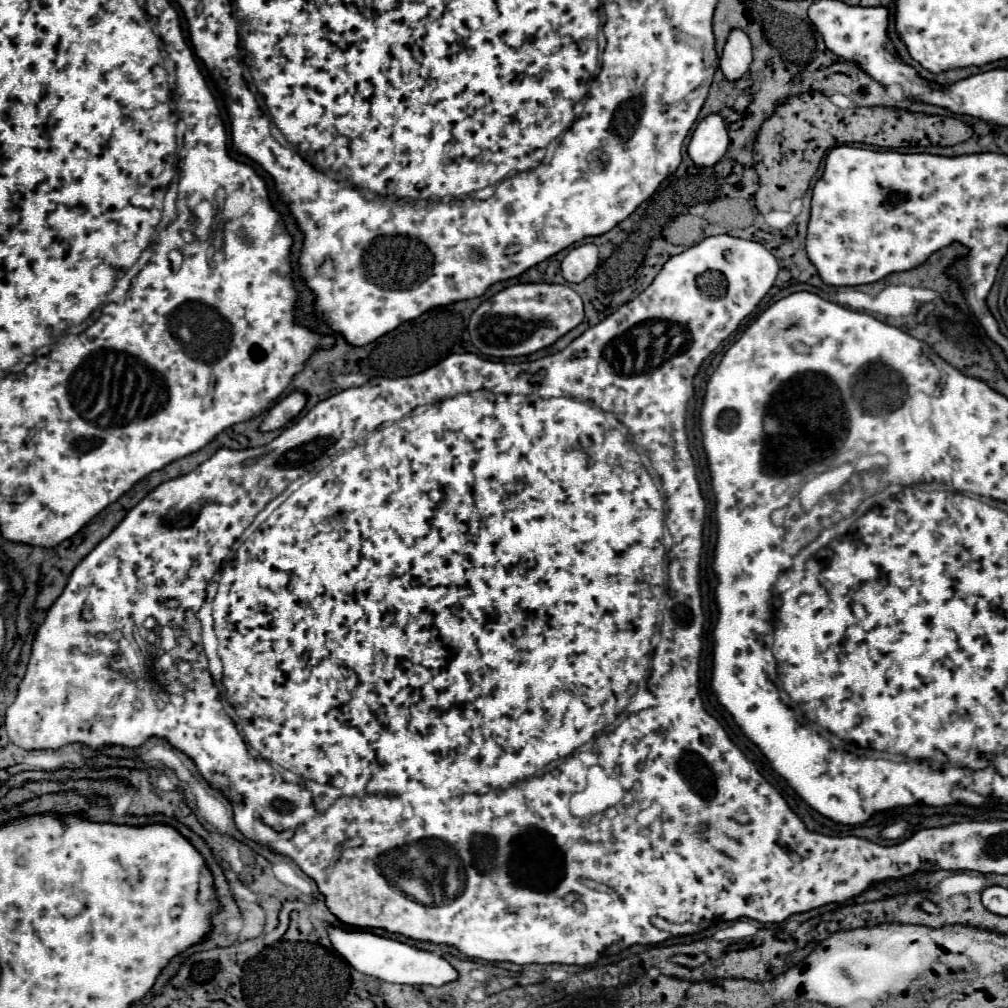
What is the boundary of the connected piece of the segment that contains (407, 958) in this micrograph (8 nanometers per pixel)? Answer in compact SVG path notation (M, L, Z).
M329 928L329 938L333 942L333 948L359 972L367 976L381 978L385 982L393 984L431 984L431 986L441 986L457 978L457 970L443 960L441 956L433 952L423 952L417 950L409 944L375 936L371 932L347 932L343 928Z

